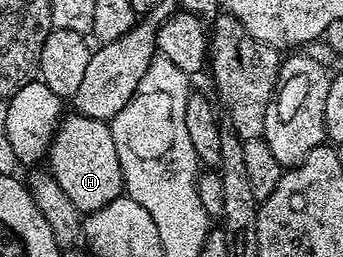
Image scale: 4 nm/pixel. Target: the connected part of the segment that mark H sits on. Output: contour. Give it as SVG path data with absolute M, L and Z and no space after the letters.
M78 114L64 115L49 149L51 177L65 190L65 195L80 214L90 214L109 206L124 195L121 158L117 158L117 145L113 143L110 123Z

